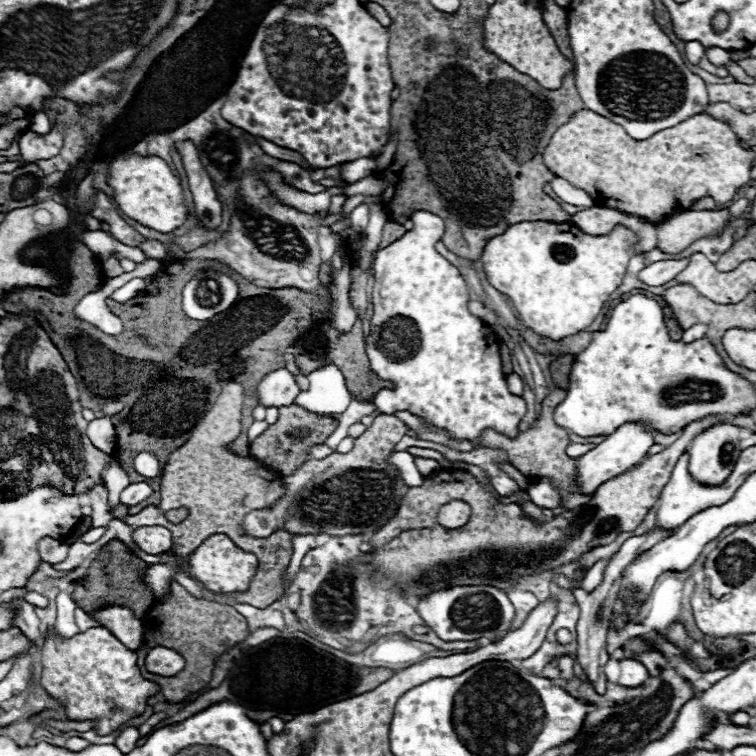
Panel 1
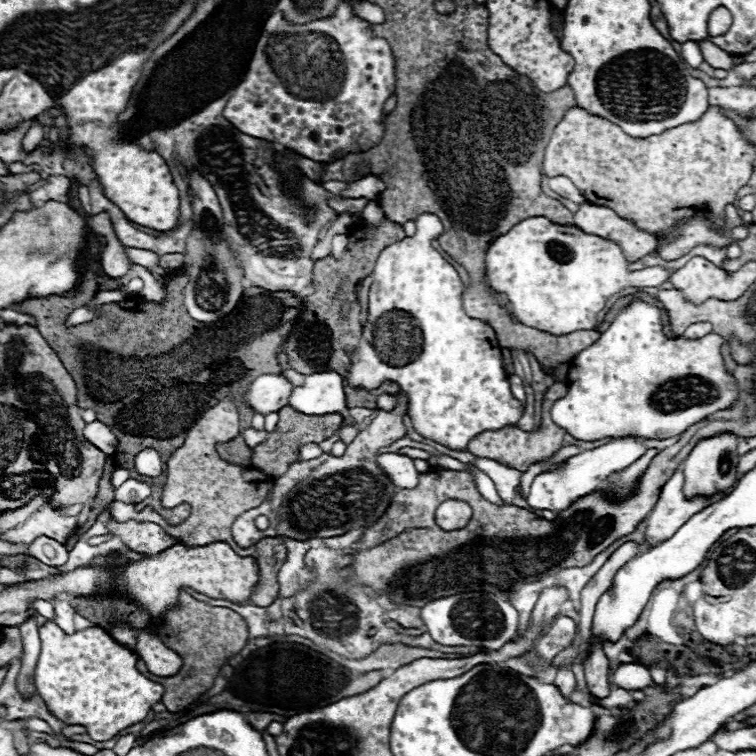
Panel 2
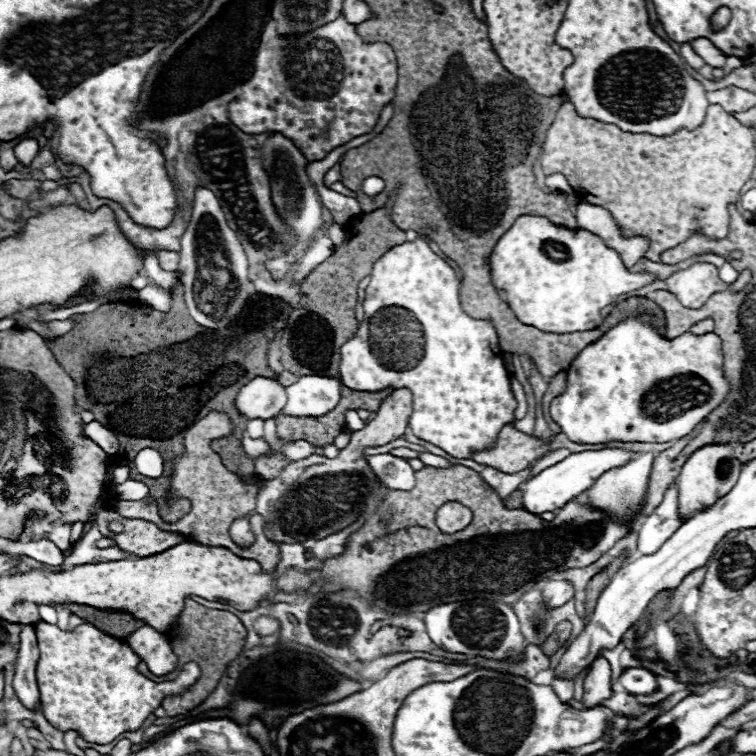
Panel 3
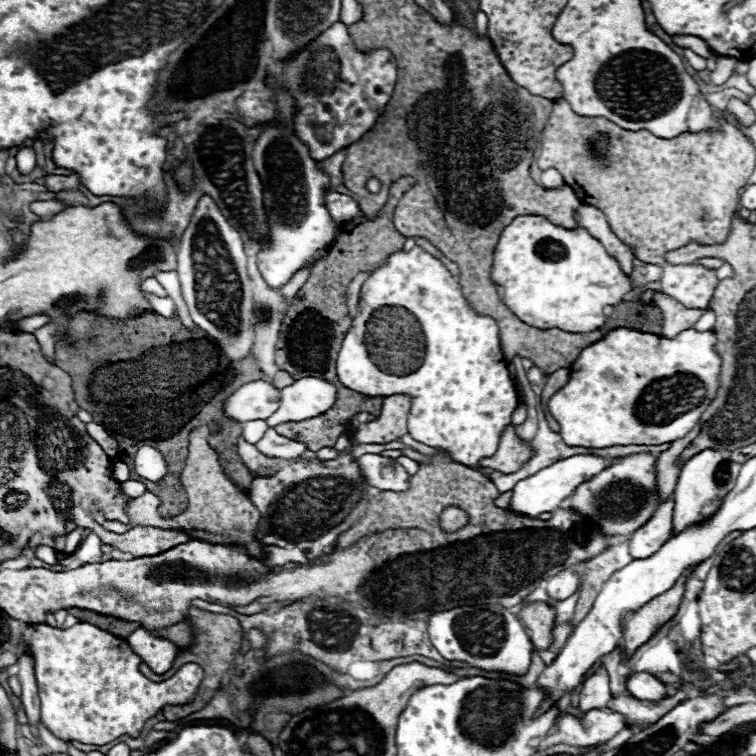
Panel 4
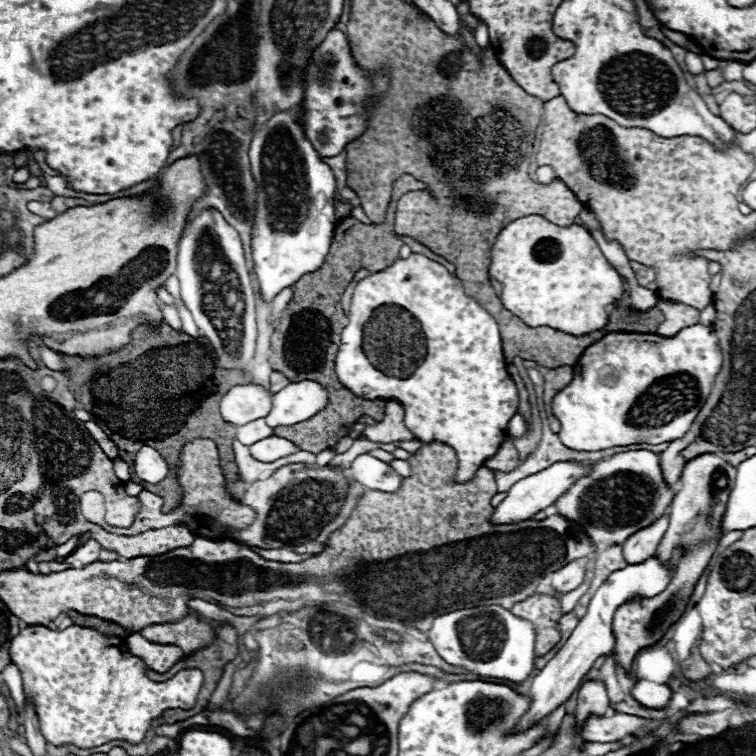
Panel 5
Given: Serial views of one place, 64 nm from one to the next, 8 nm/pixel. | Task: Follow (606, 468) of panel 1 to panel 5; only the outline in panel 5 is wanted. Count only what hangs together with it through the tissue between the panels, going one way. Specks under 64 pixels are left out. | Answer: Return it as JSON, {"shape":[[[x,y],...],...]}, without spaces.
{"shape":[[[568,460],[568,462],[556,462],[556,464],[552,464],[552,466],[544,468],[544,470],[528,476],[528,478],[522,478],[520,482],[516,482],[508,490],[506,500],[500,506],[496,506],[492,522],[494,524],[510,524],[510,522],[534,518],[534,514],[538,514],[540,510],[550,508],[578,478],[590,474],[590,470],[592,470],[590,462],[586,464],[586,462],[572,462],[572,460]]]}

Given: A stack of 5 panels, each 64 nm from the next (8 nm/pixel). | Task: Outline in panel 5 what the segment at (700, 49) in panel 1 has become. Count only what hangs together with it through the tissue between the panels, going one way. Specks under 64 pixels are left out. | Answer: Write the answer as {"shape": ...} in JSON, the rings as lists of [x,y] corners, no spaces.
{"shape":[[[688,52],[686,54],[686,66],[692,74],[700,74],[704,72],[704,64],[702,64],[702,56],[700,54],[694,54],[694,52]]]}

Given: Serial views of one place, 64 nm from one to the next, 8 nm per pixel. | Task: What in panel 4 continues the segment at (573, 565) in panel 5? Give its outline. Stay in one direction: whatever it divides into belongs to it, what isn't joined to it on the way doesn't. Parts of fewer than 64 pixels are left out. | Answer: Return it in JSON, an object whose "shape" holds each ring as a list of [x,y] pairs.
{"shape":[[[568,568],[562,574],[550,578],[548,580],[548,586],[546,586],[548,596],[554,598],[554,600],[566,600],[576,590],[578,590],[578,576],[576,576],[574,568]]]}

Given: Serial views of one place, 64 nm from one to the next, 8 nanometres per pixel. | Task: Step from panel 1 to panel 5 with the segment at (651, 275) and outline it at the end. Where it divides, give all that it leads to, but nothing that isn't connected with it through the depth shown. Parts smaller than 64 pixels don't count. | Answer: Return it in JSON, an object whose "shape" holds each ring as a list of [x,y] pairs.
{"shape":[[[536,214],[514,220],[498,234],[492,248],[490,276],[502,284],[500,300],[504,308],[514,312],[514,316],[518,316],[524,324],[532,328],[558,328],[560,332],[570,332],[572,336],[584,336],[586,332],[594,332],[594,328],[604,328],[608,322],[608,316],[604,316],[604,306],[616,304],[624,294],[624,278],[604,258],[600,246],[584,226],[572,224],[564,228]]]}

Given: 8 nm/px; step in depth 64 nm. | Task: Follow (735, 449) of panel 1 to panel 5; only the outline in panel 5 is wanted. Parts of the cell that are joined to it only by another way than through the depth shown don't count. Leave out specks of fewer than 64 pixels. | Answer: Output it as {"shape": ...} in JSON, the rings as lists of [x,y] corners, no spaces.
{"shape":[[[708,452],[686,462],[678,488],[674,492],[674,500],[670,504],[670,528],[666,530],[666,536],[662,538],[662,544],[658,546],[658,552],[654,556],[666,560],[674,544],[686,544],[688,552],[680,560],[674,580],[670,580],[664,592],[660,592],[650,600],[634,600],[634,604],[624,604],[622,608],[618,608],[614,616],[614,634],[616,634],[614,654],[624,670],[630,670],[634,656],[642,648],[656,644],[664,636],[666,628],[670,628],[682,616],[688,598],[694,590],[694,584],[700,578],[706,564],[710,562],[716,544],[720,540],[720,520],[722,520],[722,512],[726,510],[728,494],[734,486],[734,478],[736,478],[736,468],[730,466],[726,460],[722,460],[718,454]]]}

